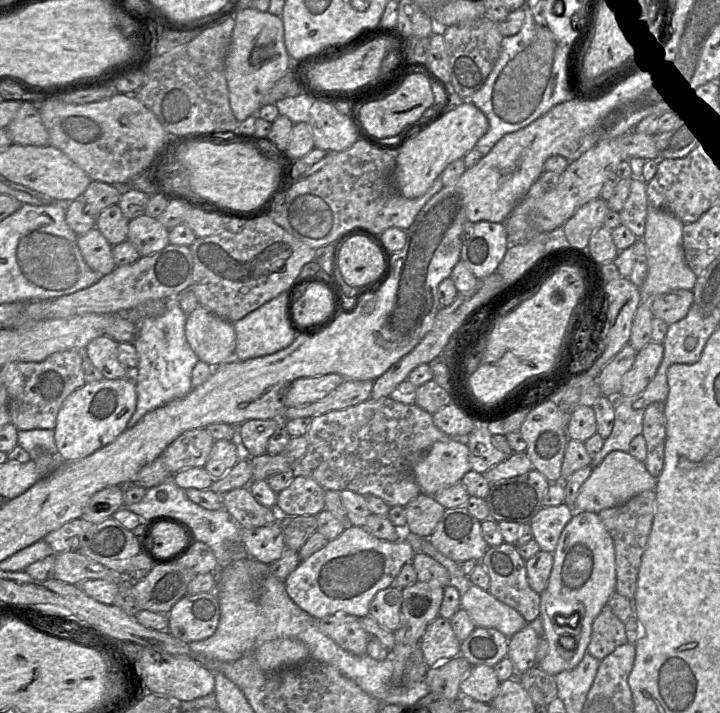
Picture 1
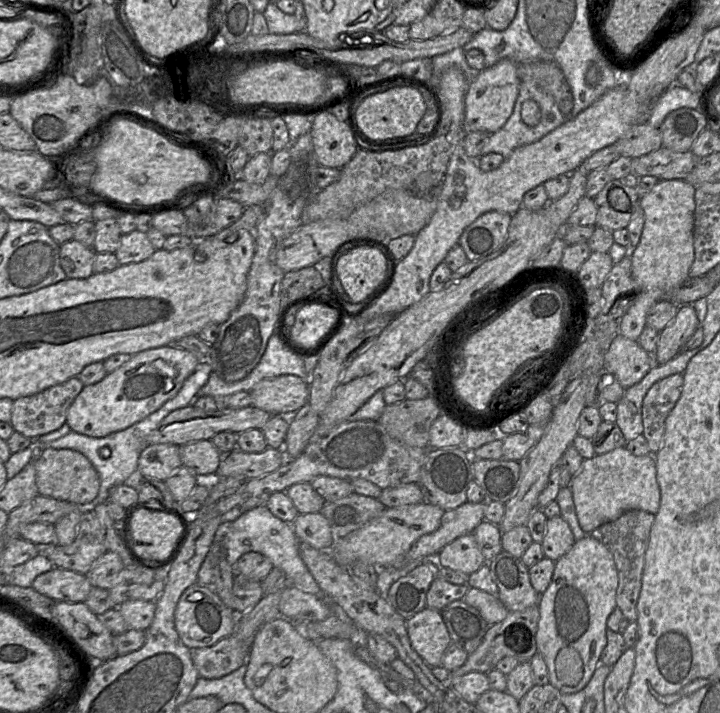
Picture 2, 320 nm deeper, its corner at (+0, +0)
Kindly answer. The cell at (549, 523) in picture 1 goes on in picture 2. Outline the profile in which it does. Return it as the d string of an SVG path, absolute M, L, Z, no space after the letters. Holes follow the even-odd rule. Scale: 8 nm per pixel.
M561 516L547 519L546 531L540 543L546 558L556 562L570 550L575 541L568 523Z

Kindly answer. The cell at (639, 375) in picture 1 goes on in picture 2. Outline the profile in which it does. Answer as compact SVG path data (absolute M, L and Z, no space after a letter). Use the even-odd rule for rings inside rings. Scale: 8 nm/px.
M679 305L675 318L659 333L654 353L657 364L663 365L672 360L699 327L694 306Z

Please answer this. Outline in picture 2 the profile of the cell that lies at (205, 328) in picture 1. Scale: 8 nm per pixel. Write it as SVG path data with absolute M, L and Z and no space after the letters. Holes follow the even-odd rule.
M170 346L139 352L100 382L84 386L67 411L66 424L71 431L94 438L122 431L175 397L199 362L193 353Z

